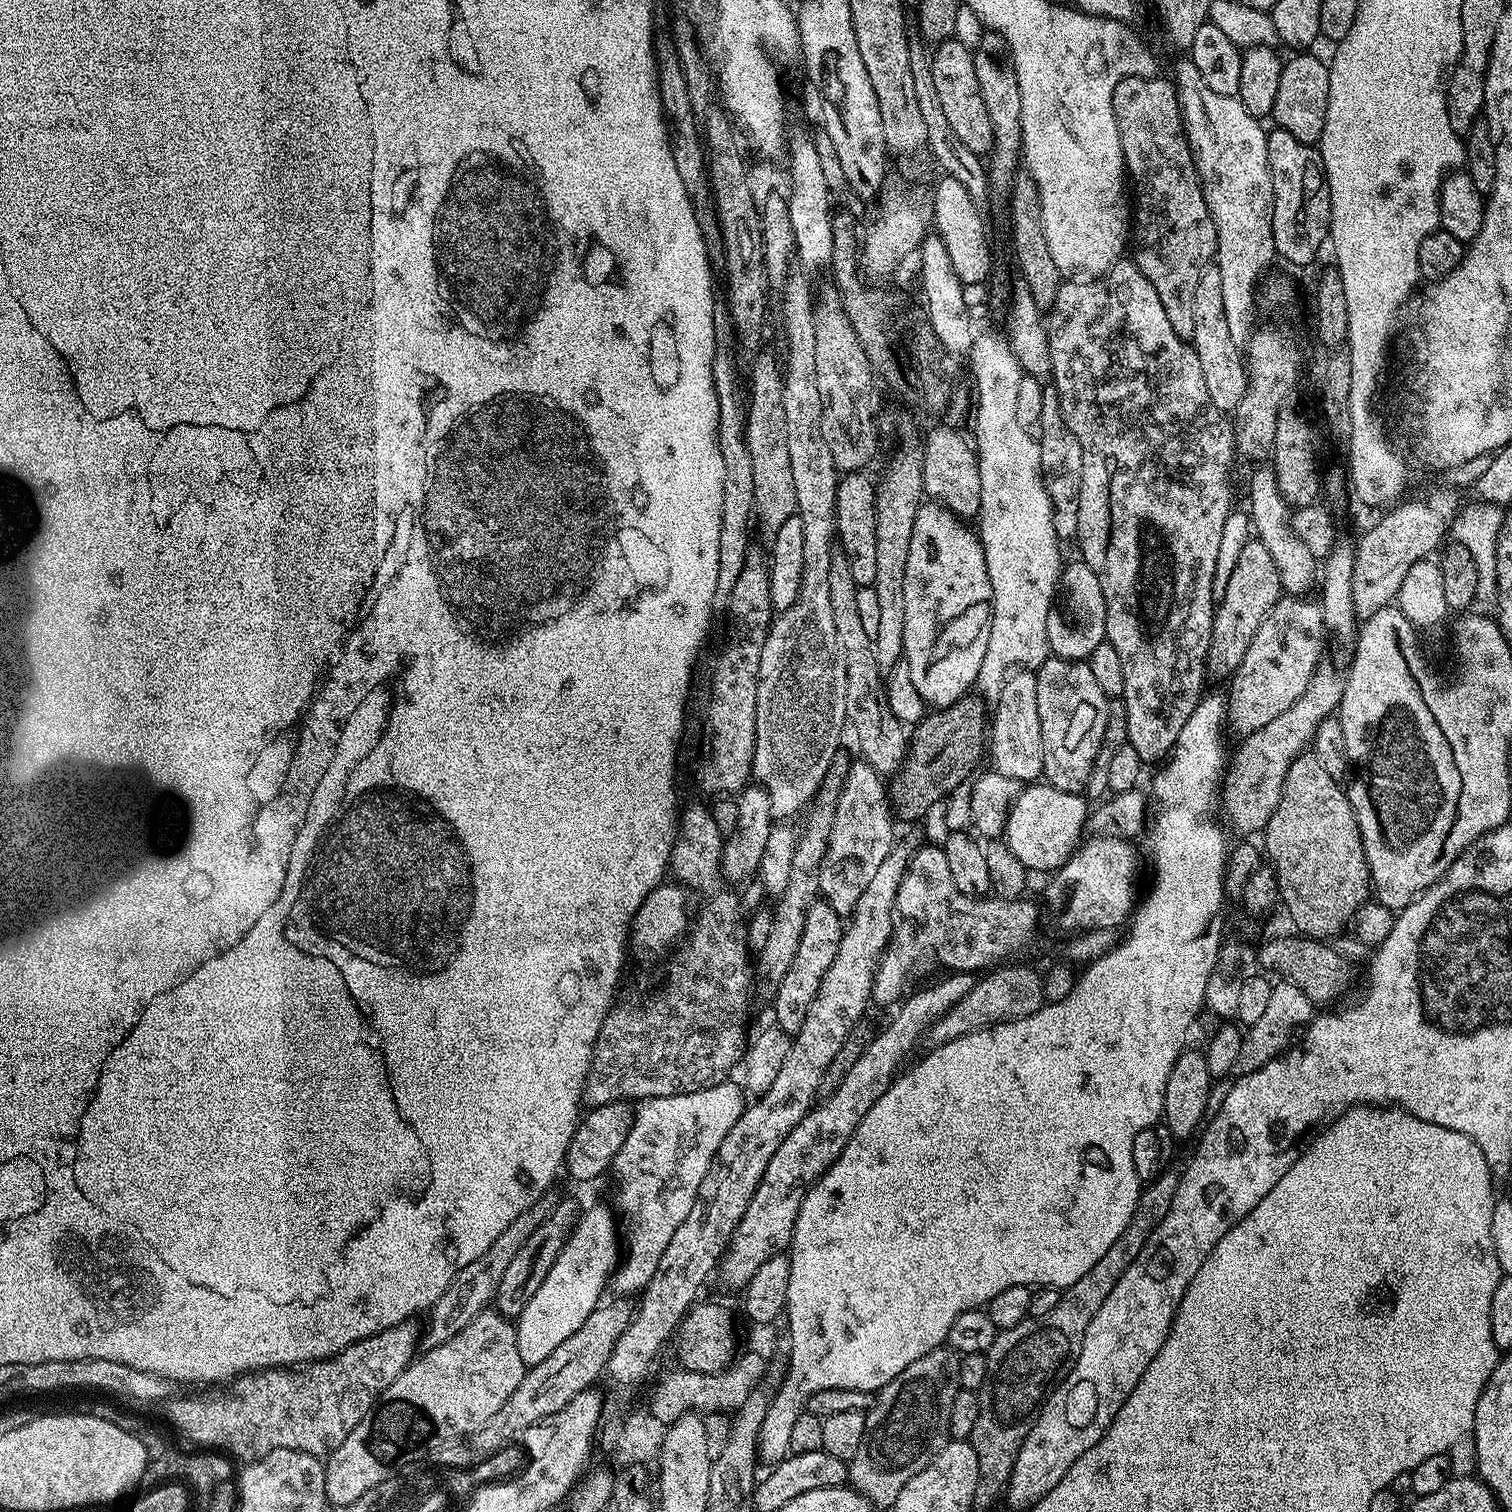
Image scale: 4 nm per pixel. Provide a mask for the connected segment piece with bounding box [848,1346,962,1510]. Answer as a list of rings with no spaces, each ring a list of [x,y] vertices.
[[[941,1346],[918,1358],[918,1362],[910,1362],[910,1366],[906,1366],[898,1378],[875,1393],[872,1406],[866,1413],[866,1434],[862,1438],[862,1446],[858,1446],[858,1454],[854,1454],[848,1465],[851,1487],[861,1492],[871,1502],[873,1509],[891,1509],[902,1486],[906,1486],[906,1482],[910,1482],[918,1470],[925,1468],[948,1445],[950,1412],[954,1398],[961,1391],[960,1356],[953,1348]]]

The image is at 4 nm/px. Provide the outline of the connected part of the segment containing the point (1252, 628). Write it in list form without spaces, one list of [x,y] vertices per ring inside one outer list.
[[[1252,538],[1248,545],[1236,556],[1236,565],[1224,584],[1224,597],[1219,597],[1212,618],[1212,637],[1208,651],[1207,671],[1216,676],[1227,677],[1236,671],[1236,667],[1246,658],[1246,650],[1250,650],[1250,642],[1254,642],[1254,634],[1258,634],[1258,626],[1262,626],[1262,618],[1280,599],[1282,589],[1278,570],[1270,551],[1257,538]]]

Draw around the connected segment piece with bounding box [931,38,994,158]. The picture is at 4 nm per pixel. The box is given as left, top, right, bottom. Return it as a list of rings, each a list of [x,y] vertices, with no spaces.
[[[960,38],[943,40],[935,45],[931,53],[935,89],[938,90],[940,105],[951,129],[958,134],[958,140],[978,157],[987,157],[992,150],[994,130],[990,126],[990,113],[982,102],[982,90],[978,90],[978,77],[974,74],[973,49],[968,48]]]

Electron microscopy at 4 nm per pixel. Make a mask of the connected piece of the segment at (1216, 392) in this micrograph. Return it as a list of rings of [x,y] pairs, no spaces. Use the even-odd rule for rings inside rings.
[[[1214,266],[1201,270],[1198,286],[1194,290],[1194,334],[1190,343],[1198,354],[1202,379],[1206,382],[1206,394],[1210,394],[1210,402],[1214,402],[1214,406],[1218,406],[1222,413],[1234,413],[1248,389],[1246,356],[1241,345],[1236,344],[1234,338],[1230,338],[1226,309],[1222,302],[1222,274]]]

